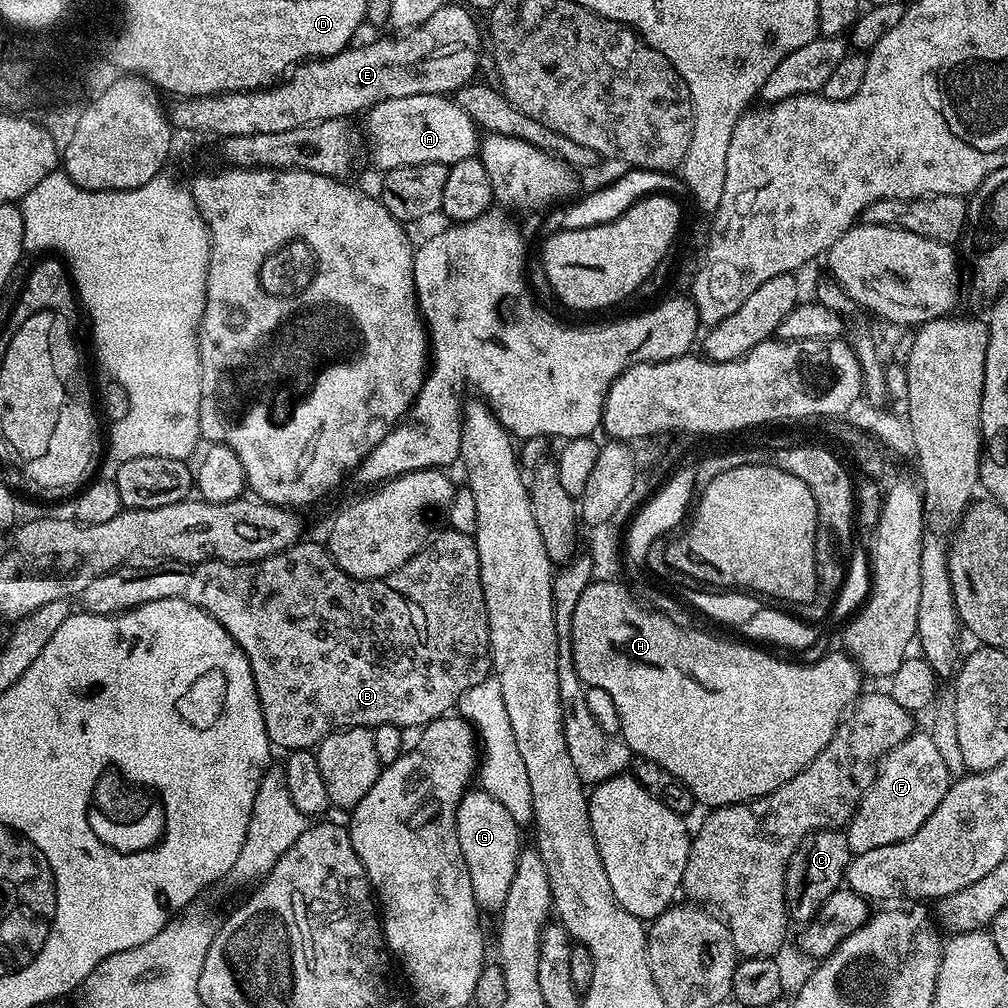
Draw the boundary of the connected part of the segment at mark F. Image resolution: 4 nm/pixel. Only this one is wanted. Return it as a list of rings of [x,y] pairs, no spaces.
[[[913,731],[911,736],[885,754],[877,767],[872,785],[861,796],[856,813],[846,825],[850,850],[854,854],[865,852],[913,836],[922,822],[934,814],[949,783],[946,762],[942,762],[942,757],[938,755],[931,735],[927,731]]]

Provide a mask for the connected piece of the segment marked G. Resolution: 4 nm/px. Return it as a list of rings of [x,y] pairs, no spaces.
[[[469,790],[460,799],[456,808],[456,833],[470,874],[470,886],[474,886],[476,904],[485,913],[499,913],[506,894],[510,894],[510,882],[514,882],[514,870],[522,851],[520,832],[521,825],[510,818],[510,810],[490,793]]]

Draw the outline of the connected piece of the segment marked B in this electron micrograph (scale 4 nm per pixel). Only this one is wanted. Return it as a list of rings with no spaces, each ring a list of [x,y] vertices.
[[[445,530],[446,532],[437,531],[435,535],[429,539],[428,543],[416,552],[411,558],[402,565],[398,570],[394,570],[385,576],[379,576],[373,580],[356,580],[350,574],[346,574],[335,564],[328,554],[328,549],[323,543],[315,544],[314,541],[305,539],[299,544],[292,544],[286,550],[282,550],[273,556],[267,556],[261,560],[252,560],[249,564],[227,564],[221,560],[207,560],[193,567],[190,574],[190,586],[186,586],[184,596],[194,606],[198,606],[202,610],[206,610],[206,614],[213,616],[222,627],[228,631],[230,638],[234,638],[234,642],[238,642],[238,646],[246,654],[246,658],[250,662],[250,670],[254,674],[254,686],[258,690],[258,702],[262,706],[262,718],[266,722],[266,734],[269,740],[277,749],[295,750],[298,748],[315,749],[320,741],[325,740],[331,732],[341,728],[370,728],[376,729],[383,724],[393,724],[405,730],[411,728],[419,729],[421,726],[428,724],[431,720],[437,720],[438,717],[451,713],[457,707],[462,698],[462,694],[466,694],[466,690],[470,690],[470,686],[478,686],[478,682],[482,682],[492,672],[492,647],[490,646],[490,630],[488,629],[488,615],[486,614],[486,602],[482,594],[482,578],[480,577],[480,563],[478,562],[478,546],[476,545],[475,535],[466,533],[458,533],[453,530]]]

